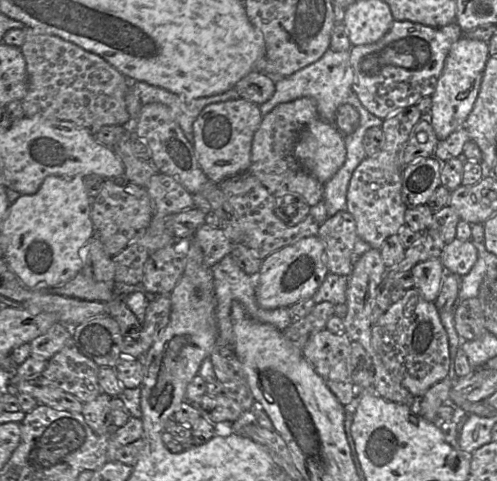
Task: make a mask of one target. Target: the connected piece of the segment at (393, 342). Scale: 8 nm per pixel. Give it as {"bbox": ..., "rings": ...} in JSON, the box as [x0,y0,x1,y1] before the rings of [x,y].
{"bbox":[372,288,450,397],"rings":[[[417,288],[406,290],[404,297],[390,305],[372,325],[372,344],[391,376],[414,397],[423,396],[434,384],[448,376],[450,351],[447,332],[434,302],[425,300]]]}

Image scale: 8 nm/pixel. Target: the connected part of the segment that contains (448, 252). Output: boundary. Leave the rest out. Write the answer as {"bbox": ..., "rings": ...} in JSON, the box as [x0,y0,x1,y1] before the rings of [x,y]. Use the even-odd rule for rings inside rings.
{"bbox":[440,239,478,276],"rings":[[[453,239],[446,244],[440,260],[446,270],[458,276],[466,275],[475,265],[478,251],[472,240]]]}

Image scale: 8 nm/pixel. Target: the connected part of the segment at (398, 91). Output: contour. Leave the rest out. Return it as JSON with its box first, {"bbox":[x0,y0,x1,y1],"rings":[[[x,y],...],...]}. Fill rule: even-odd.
{"bbox":[350,20,463,120],"rings":[[[394,20],[388,32],[377,42],[352,46],[350,49],[350,62],[354,72],[352,88],[361,104],[371,114],[383,120],[401,109],[417,104],[420,99],[431,96],[452,45],[463,35],[456,22],[443,27],[430,27],[406,20]]]}

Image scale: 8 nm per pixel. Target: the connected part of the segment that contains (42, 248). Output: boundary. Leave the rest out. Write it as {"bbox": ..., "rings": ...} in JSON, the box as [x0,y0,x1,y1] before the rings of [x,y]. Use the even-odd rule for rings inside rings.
{"bbox":[1,176,93,288],"rings":[[[48,176],[34,194],[20,195],[9,206],[1,226],[2,258],[11,271],[29,288],[58,286],[81,272],[84,252],[93,235],[91,220],[92,200],[87,194],[83,176],[64,178]]]}

